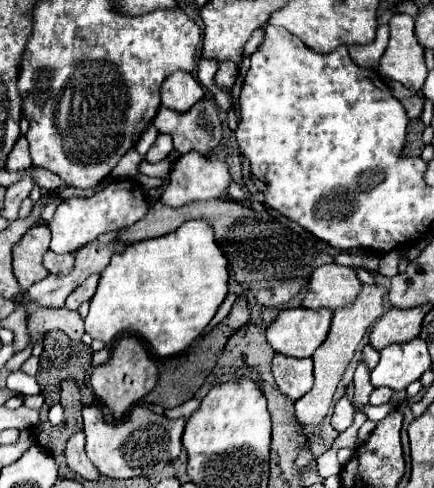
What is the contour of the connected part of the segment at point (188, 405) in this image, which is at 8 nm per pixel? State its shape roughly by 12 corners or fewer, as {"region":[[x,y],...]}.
{"region":[[192,398],[180,406],[165,410],[171,419],[186,420],[199,408],[201,400]]}

